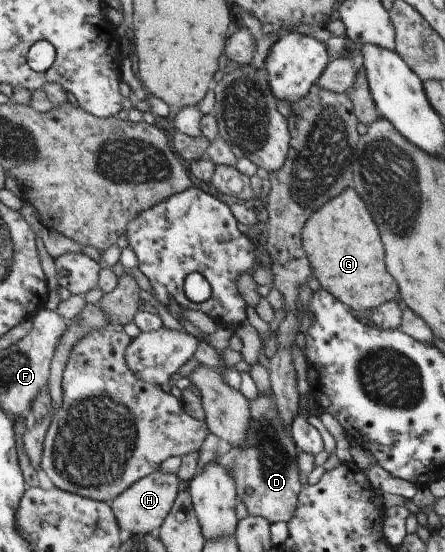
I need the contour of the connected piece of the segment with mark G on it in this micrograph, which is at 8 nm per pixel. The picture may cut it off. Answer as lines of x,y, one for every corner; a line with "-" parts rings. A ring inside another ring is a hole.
352,186
328,200
323,208
311,216
302,232
302,240
322,289
342,301
347,308
363,312
384,302
393,301
393,296
397,294
397,286
385,270
387,244
381,246
383,228
379,228
379,220
375,220
371,204
367,204
363,196
359,198
359,192
355,192
-
383,248
385,248
385,264
383,264

